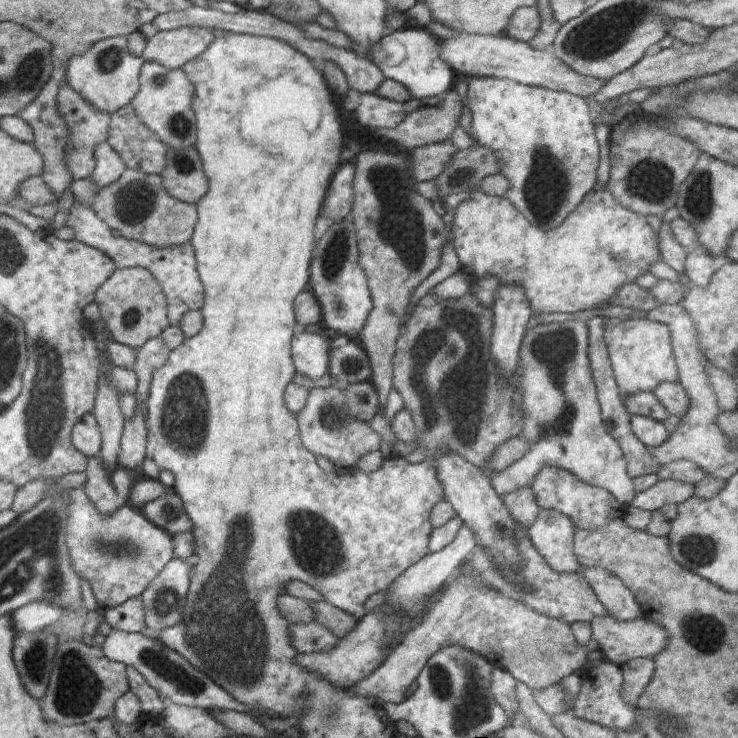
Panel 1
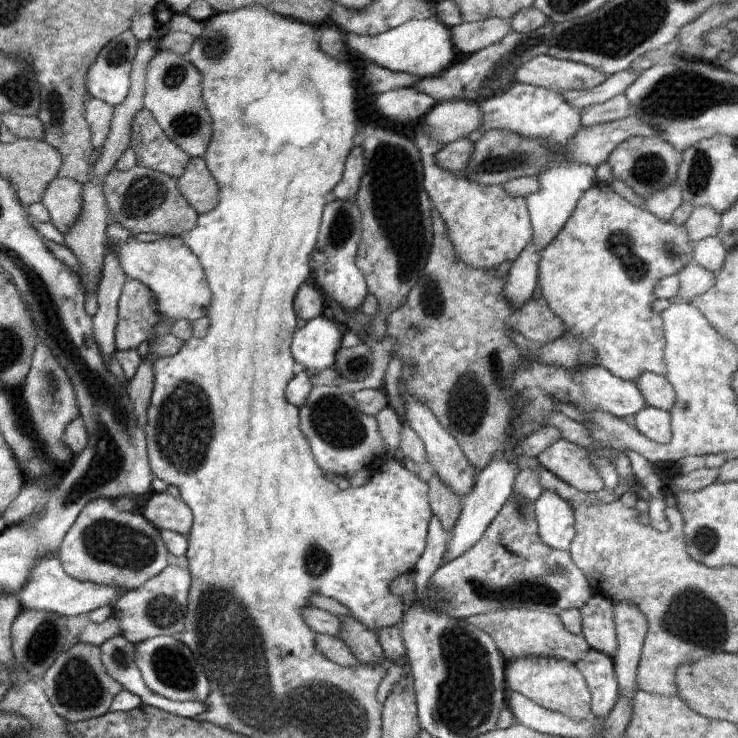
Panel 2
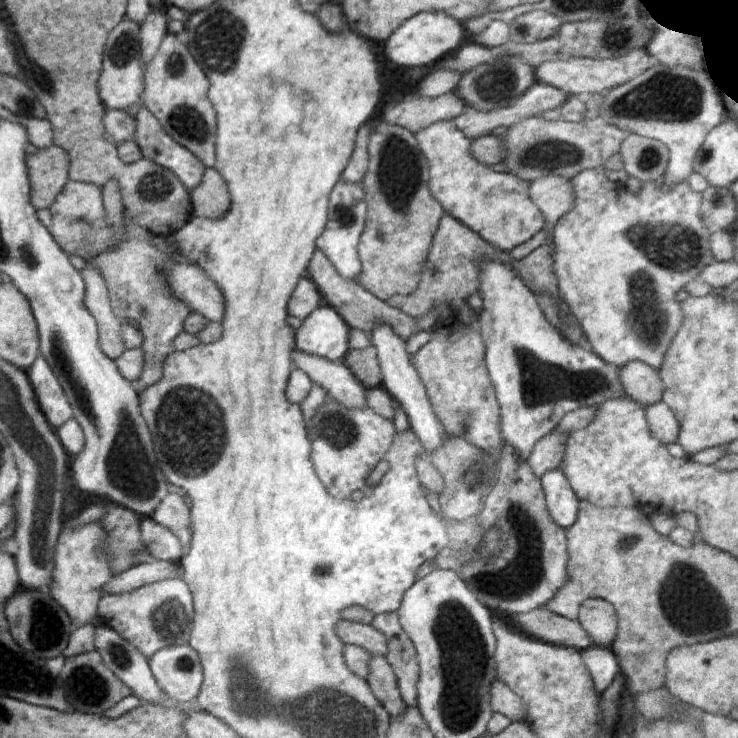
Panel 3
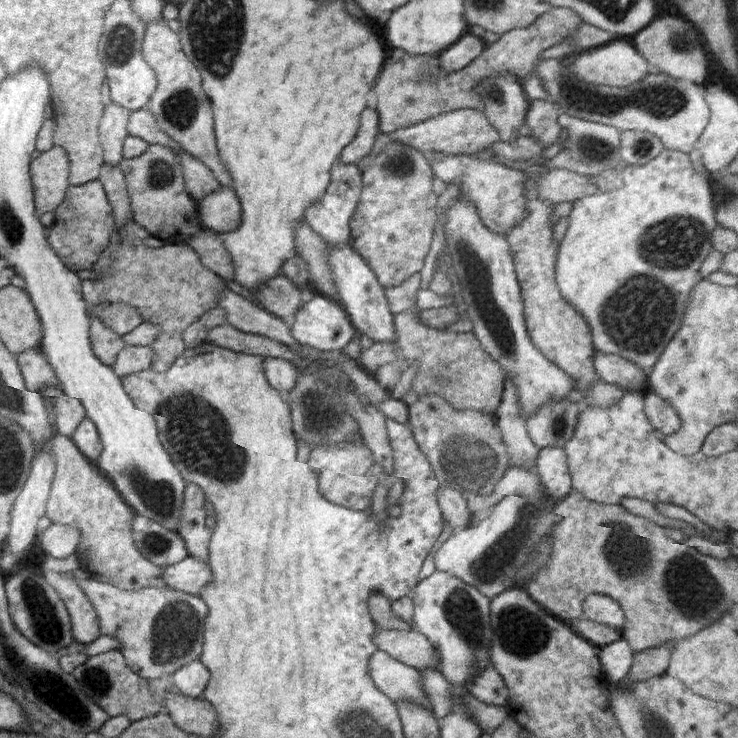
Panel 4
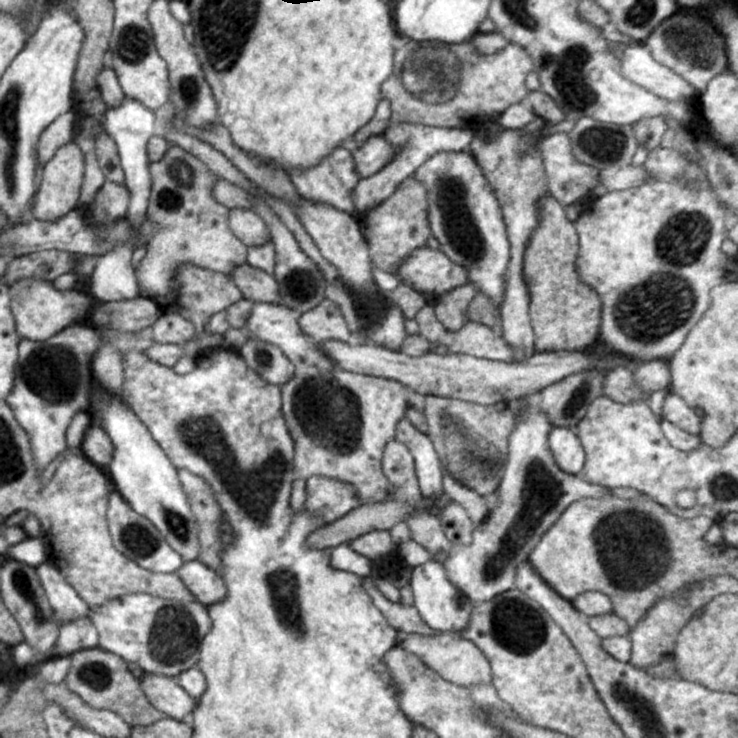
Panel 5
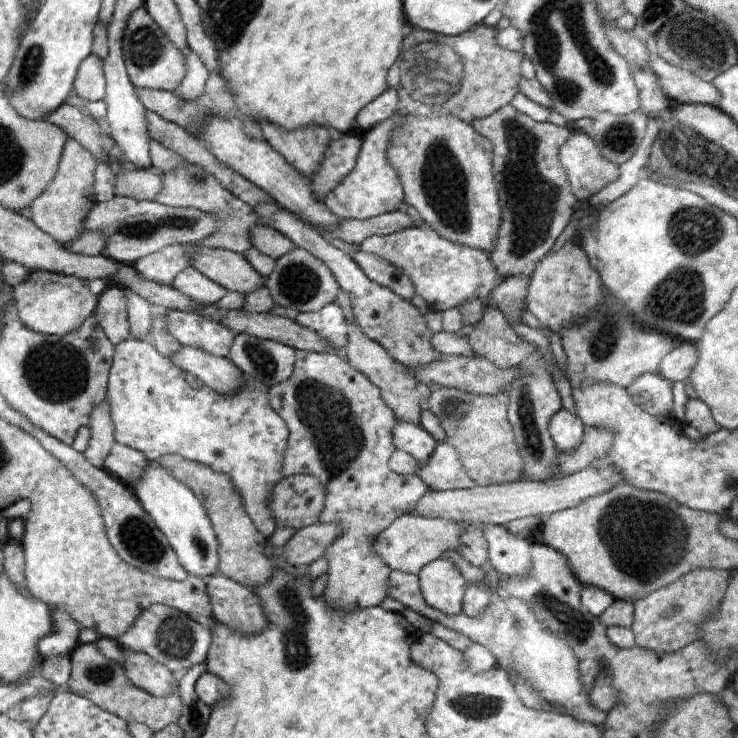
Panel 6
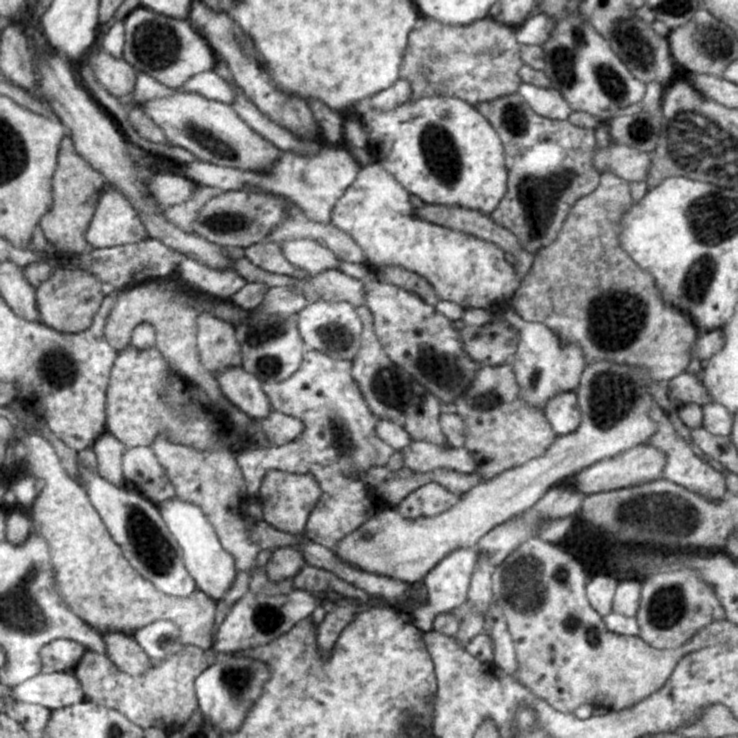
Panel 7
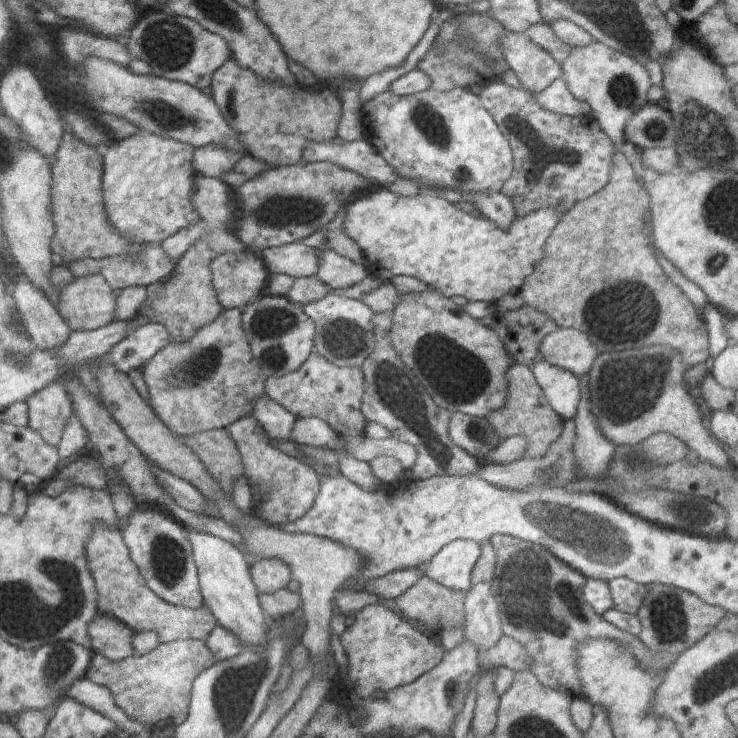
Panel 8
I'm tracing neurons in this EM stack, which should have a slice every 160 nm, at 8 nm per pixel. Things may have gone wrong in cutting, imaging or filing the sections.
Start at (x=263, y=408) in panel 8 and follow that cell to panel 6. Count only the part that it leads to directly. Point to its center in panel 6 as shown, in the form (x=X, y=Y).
(x=221, y=375)

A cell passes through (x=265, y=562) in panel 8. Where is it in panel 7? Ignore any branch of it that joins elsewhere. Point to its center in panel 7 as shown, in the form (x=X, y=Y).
(x=286, y=563)

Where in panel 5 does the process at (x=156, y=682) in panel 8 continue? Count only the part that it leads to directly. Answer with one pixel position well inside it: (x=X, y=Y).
(x=103, y=680)

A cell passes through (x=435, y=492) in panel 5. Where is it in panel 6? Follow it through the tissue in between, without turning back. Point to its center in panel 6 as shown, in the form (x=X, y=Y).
(x=408, y=438)

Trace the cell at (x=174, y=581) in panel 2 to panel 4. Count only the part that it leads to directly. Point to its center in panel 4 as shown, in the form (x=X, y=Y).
(x=159, y=630)

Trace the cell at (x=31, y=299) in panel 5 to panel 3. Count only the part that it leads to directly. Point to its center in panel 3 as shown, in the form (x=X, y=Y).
(x=8, y=323)

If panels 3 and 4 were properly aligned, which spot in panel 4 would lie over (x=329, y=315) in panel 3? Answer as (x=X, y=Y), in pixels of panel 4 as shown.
(x=322, y=313)

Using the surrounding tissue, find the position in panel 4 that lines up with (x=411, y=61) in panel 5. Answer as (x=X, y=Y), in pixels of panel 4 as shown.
(x=404, y=59)

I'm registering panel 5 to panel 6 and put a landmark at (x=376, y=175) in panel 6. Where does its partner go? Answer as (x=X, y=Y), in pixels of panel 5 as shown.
(x=376, y=175)

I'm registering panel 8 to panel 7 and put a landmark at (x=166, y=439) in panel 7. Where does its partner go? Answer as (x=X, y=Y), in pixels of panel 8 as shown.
(x=166, y=439)

